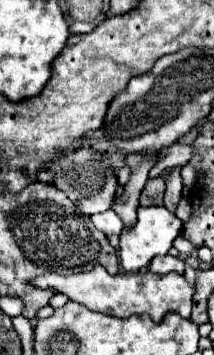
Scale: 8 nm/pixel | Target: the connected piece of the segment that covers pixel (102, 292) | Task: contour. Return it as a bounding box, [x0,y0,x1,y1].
[28,265,194,323]

